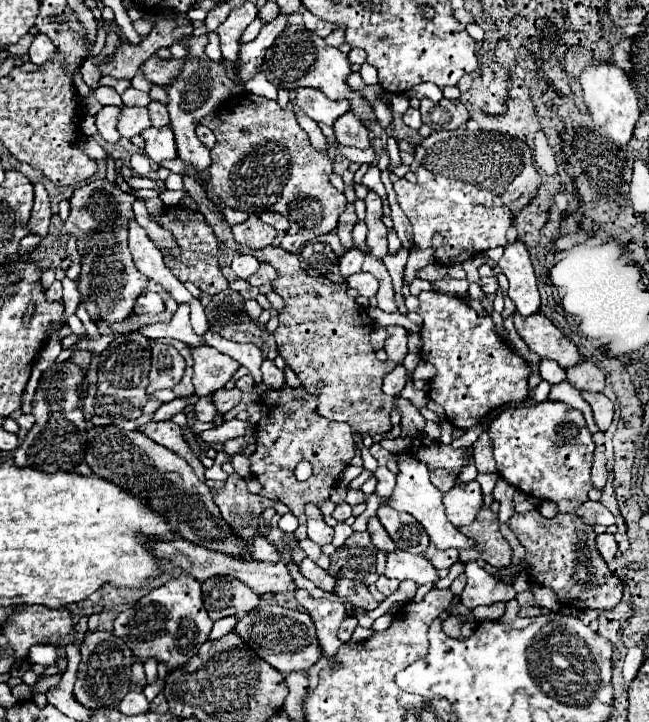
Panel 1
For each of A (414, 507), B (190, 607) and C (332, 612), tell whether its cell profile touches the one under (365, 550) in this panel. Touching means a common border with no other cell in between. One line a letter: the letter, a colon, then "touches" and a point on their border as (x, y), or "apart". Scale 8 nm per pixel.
A: apart
B: apart
C: apart

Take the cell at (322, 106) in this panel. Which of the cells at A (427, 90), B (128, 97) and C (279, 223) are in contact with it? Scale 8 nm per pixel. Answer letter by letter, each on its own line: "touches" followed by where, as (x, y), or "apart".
A: apart
B: apart
C: apart

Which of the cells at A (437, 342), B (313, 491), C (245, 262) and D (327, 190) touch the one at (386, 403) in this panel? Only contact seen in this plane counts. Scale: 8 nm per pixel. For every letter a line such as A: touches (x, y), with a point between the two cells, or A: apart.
A: apart
B: touches (322, 415)
C: touches (251, 255)
D: touches (211, 198)

